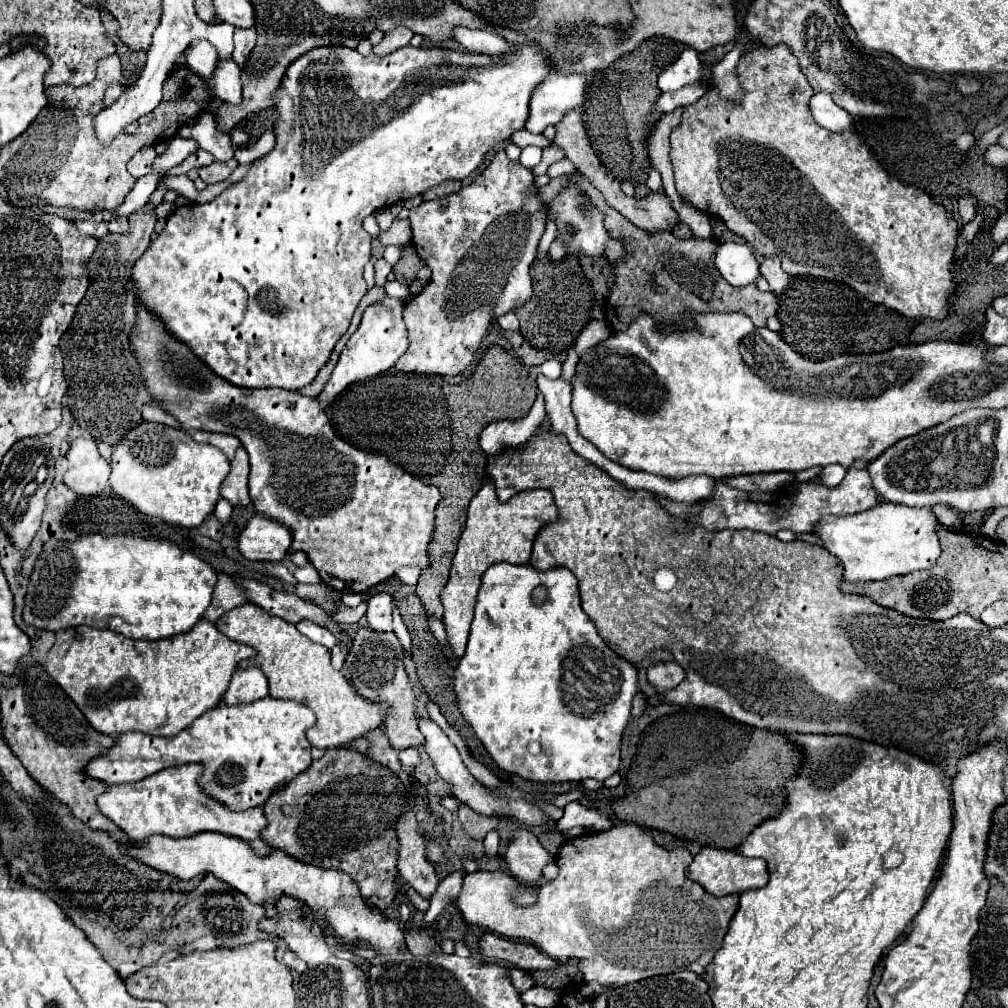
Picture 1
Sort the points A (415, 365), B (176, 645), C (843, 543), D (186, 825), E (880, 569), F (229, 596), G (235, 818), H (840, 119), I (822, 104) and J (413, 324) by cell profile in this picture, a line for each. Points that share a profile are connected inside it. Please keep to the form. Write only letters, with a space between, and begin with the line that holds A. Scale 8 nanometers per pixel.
A J
B
C E
D G
F
H I

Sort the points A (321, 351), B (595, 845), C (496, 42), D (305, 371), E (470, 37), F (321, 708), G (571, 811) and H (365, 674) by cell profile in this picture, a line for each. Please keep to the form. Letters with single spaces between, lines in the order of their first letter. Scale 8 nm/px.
A D
B
C E
F
G
H

